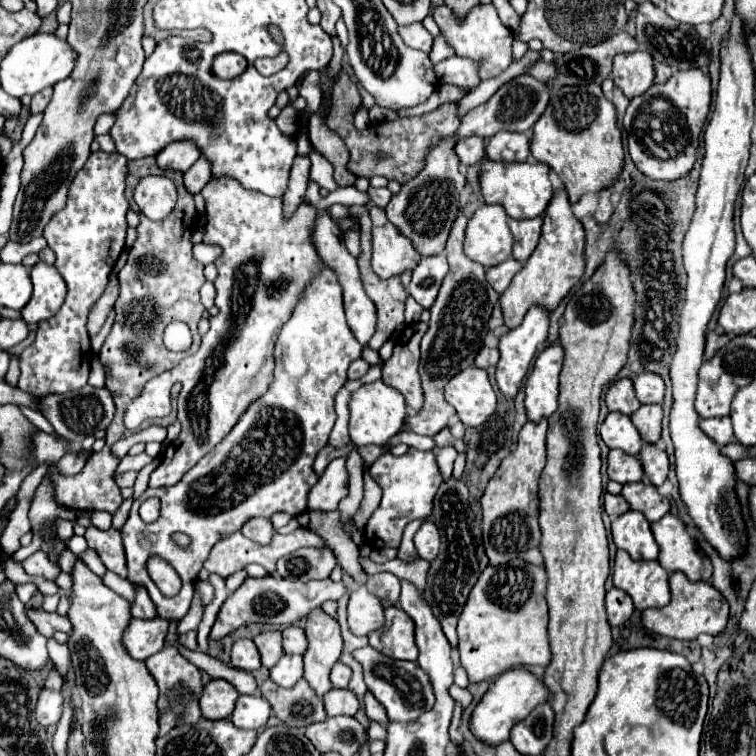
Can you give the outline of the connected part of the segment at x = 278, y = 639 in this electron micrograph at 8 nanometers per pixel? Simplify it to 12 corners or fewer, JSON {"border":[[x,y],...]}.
{"border":[[262,632],[254,644],[262,666],[272,668],[282,656],[282,632]]}

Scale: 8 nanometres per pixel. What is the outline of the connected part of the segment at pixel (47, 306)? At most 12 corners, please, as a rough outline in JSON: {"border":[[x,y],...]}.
{"border":[[34,264],[34,294],[22,318],[36,324],[54,316],[66,284],[54,266]]}

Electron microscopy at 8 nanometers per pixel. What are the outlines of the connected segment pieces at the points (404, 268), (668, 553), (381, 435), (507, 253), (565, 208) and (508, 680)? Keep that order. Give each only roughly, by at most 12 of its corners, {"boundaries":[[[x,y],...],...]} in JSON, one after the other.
{"boundaries":[[[370,206],[372,270],[378,278],[412,272],[420,254],[384,210]],[[678,516],[654,522],[658,562],[668,574],[710,580],[712,564]],[[382,380],[350,400],[350,440],[386,444],[406,418],[406,402]],[[484,204],[464,252],[484,268],[512,256],[508,214]],[[554,192],[542,236],[500,296],[508,328],[552,312],[584,274],[584,228]],[[526,668],[500,674],[470,718],[488,744],[510,730],[550,690]]]}

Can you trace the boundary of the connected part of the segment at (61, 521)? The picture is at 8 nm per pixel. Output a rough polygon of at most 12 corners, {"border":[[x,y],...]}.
{"border":[[56,518],[58,536],[62,542],[74,534],[72,522],[66,518]]}

